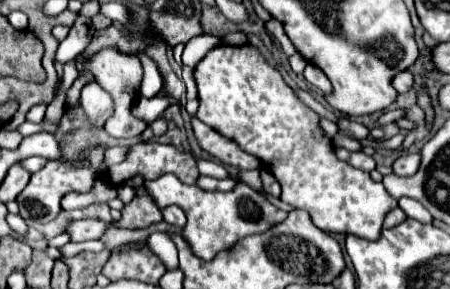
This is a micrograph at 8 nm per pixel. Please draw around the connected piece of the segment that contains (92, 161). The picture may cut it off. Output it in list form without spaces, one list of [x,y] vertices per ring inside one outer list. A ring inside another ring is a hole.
[[[94,147],[86,153],[84,165],[78,169],[72,169],[60,161],[48,161],[48,165],[40,171],[36,171],[30,179],[30,183],[26,185],[26,189],[18,195],[18,205],[20,205],[20,215],[24,219],[36,219],[40,223],[48,223],[54,221],[56,215],[60,213],[60,201],[66,193],[70,191],[78,191],[78,193],[86,193],[92,189],[94,181],[96,181],[96,167],[102,163],[104,159],[104,149],[102,147]]]

